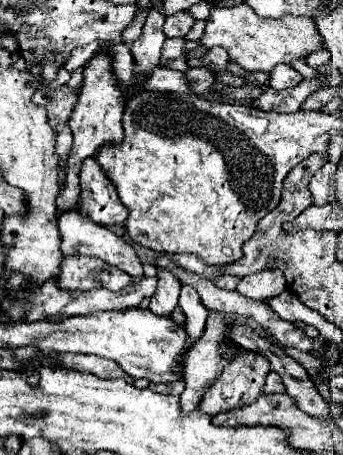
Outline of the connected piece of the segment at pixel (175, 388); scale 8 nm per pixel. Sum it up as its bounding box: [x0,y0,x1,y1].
[149,379,185,395]

